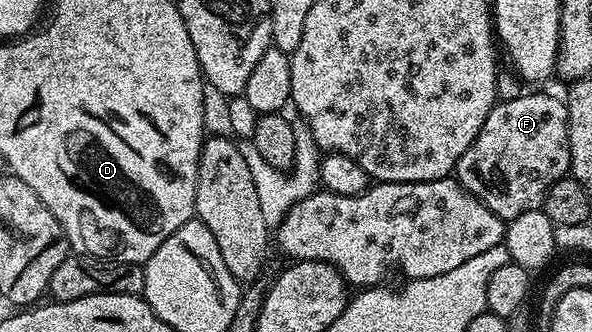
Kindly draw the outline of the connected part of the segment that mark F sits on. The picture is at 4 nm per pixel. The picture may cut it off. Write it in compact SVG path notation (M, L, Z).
M521 93L512 100L497 102L490 109L478 137L462 153L456 162L454 178L465 187L475 199L481 199L499 219L511 221L522 213L530 213L543 208L544 194L554 185L554 181L565 178L571 172L570 137L568 136L568 104L556 95L527 95Z

